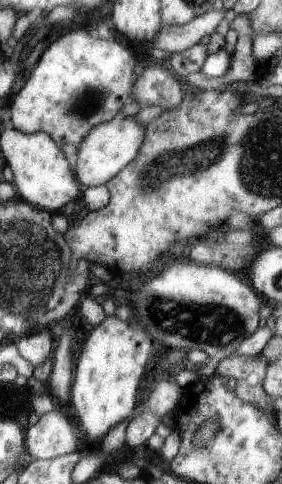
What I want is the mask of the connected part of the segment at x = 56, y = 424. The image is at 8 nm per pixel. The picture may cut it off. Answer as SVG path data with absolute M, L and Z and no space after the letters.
M58 407L40 416L34 425L28 425L24 431L26 454L34 461L53 459L77 450L76 430Z

